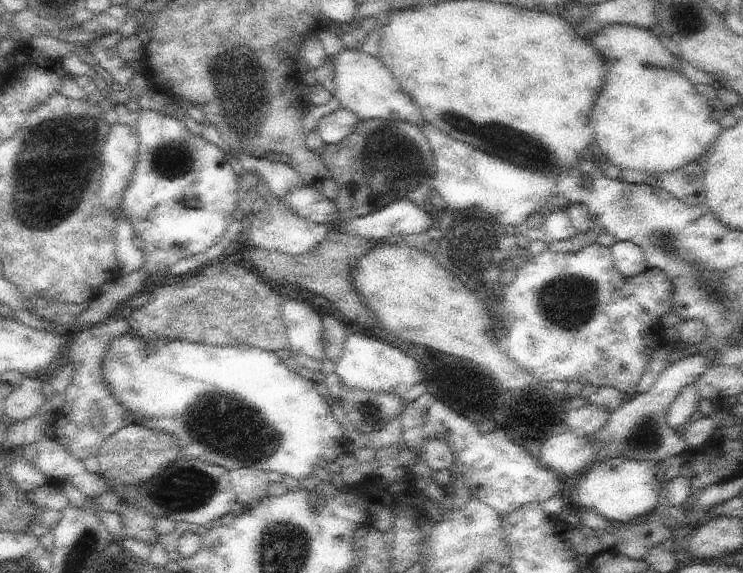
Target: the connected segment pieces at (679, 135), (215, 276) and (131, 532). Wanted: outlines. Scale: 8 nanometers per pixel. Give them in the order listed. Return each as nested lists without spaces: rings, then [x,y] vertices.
[[[613,24],[595,36],[591,46],[601,52],[607,68],[603,88],[591,110],[595,144],[601,148],[607,162],[619,170],[639,174],[671,174],[693,162],[705,162],[705,150],[709,150],[707,146],[719,138],[723,128],[715,118],[715,110],[707,104],[709,100],[683,76],[681,60],[659,44],[657,32]]]
[[[219,262],[187,274],[173,284],[151,288],[151,300],[135,308],[129,318],[129,334],[137,340],[153,342],[157,338],[179,340],[201,346],[251,346],[265,352],[289,350],[287,330],[281,320],[281,298],[269,282],[257,278],[245,266]]]
[[[121,506],[119,510],[119,518],[123,522],[123,530],[125,536],[137,540],[139,544],[147,544],[153,546],[157,542],[157,532],[153,530],[153,522],[155,518],[139,508],[131,508],[131,506]]]

